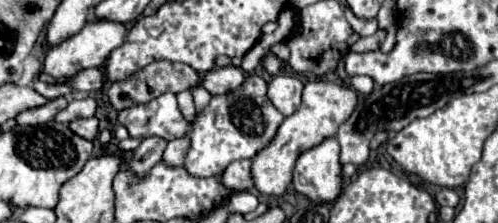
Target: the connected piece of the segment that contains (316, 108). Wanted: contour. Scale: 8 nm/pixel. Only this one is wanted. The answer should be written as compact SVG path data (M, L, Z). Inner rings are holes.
M337 81L305 83L301 107L293 115L285 117L275 139L251 159L253 161L251 175L253 175L255 187L267 195L283 195L285 189L291 185L291 169L295 169L295 161L299 153L319 145L323 137L335 137L335 129L339 129L339 125L343 125L343 121L351 117L351 113L355 111L355 105L357 105L357 91L353 87L347 87Z

